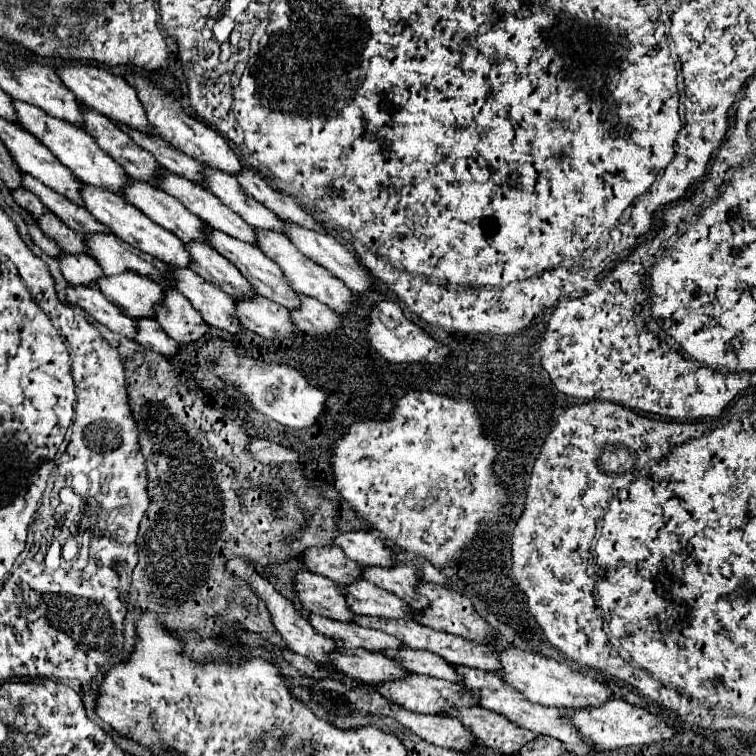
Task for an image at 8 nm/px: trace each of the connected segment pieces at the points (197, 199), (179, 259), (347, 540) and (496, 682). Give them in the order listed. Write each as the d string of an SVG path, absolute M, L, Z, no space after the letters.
M164 168L156 172L156 186L178 198L190 212L204 218L204 222L212 228L254 244L254 228L228 206L220 204L220 200L204 186L196 186L196 182L188 182L188 178L176 178L176 174L168 174Z
M80 182L80 196L84 202L84 208L104 226L108 226L118 238L122 238L124 242L128 242L130 246L148 252L160 260L164 260L166 264L184 268L190 264L190 256L184 250L184 244L168 230L164 230L162 226L158 226L156 222L152 222L150 218L146 218L136 206L132 206L130 202L126 202L124 198L120 198L118 194L112 194L112 190L100 190L98 186L88 186L84 182Z
M350 530L338 532L332 538L332 544L340 546L348 558L360 562L362 566L394 566L392 552L386 550L384 542L376 532L370 530Z
M456 664L452 668L462 676L462 686L472 690L474 694L478 694L478 698L480 698L478 706L484 706L486 710L496 710L498 714L504 714L506 718L512 718L512 722L516 722L516 726L520 726L520 728L526 728L526 730L536 732L536 734L546 734L546 736L558 738L560 742L566 744L566 750L570 750L574 754L588 754L588 752L592 752L592 746L586 744L580 738L576 728L572 728L570 724L562 722L560 708L546 708L546 706L528 702L522 694L518 694L510 686L506 686L502 682L502 678L498 674L494 674L494 672L484 672L484 670L476 670L476 668L468 668L468 666L456 666Z

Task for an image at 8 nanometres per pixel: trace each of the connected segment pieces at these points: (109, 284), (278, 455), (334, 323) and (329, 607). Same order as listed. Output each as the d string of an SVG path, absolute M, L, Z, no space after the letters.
M124 270L124 274L116 276L104 274L96 284L102 294L130 318L152 316L152 306L162 298L162 286L158 282L140 278L140 274L132 274L132 270Z
M252 440L248 444L248 454L260 464L282 464L298 460L298 452L282 448L270 440Z
M298 294L298 298L300 306L296 310L290 310L290 318L298 330L310 334L330 334L340 326L338 314L332 308L306 294Z
M298 570L292 578L292 588L302 608L306 608L308 612L342 622L350 622L354 616L346 606L342 588L330 578L324 578L308 570Z

